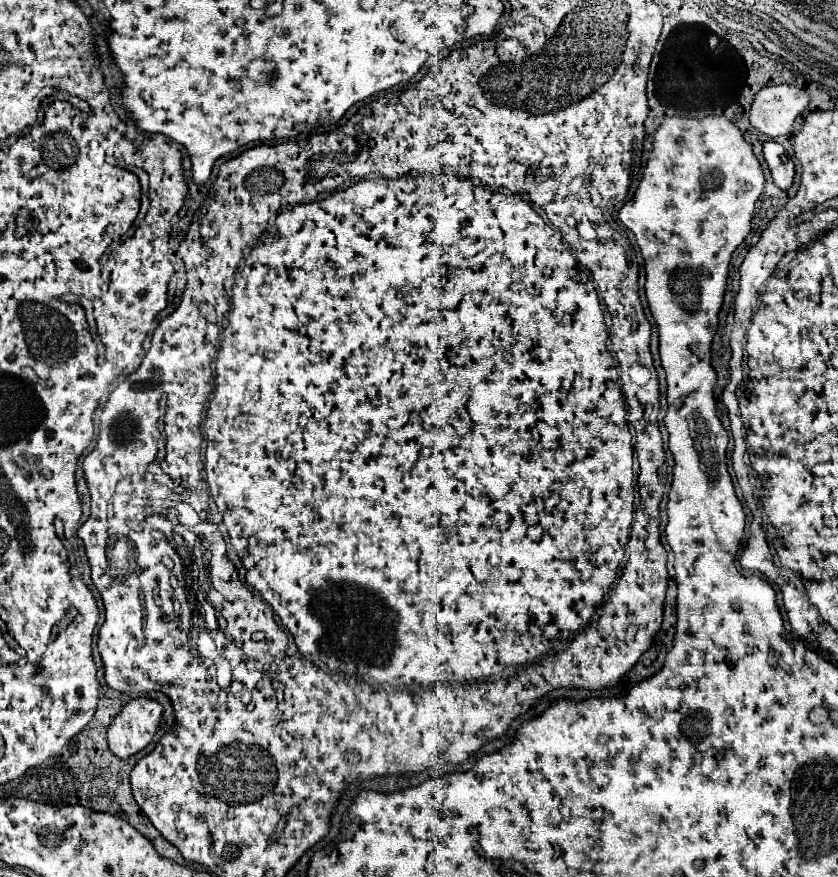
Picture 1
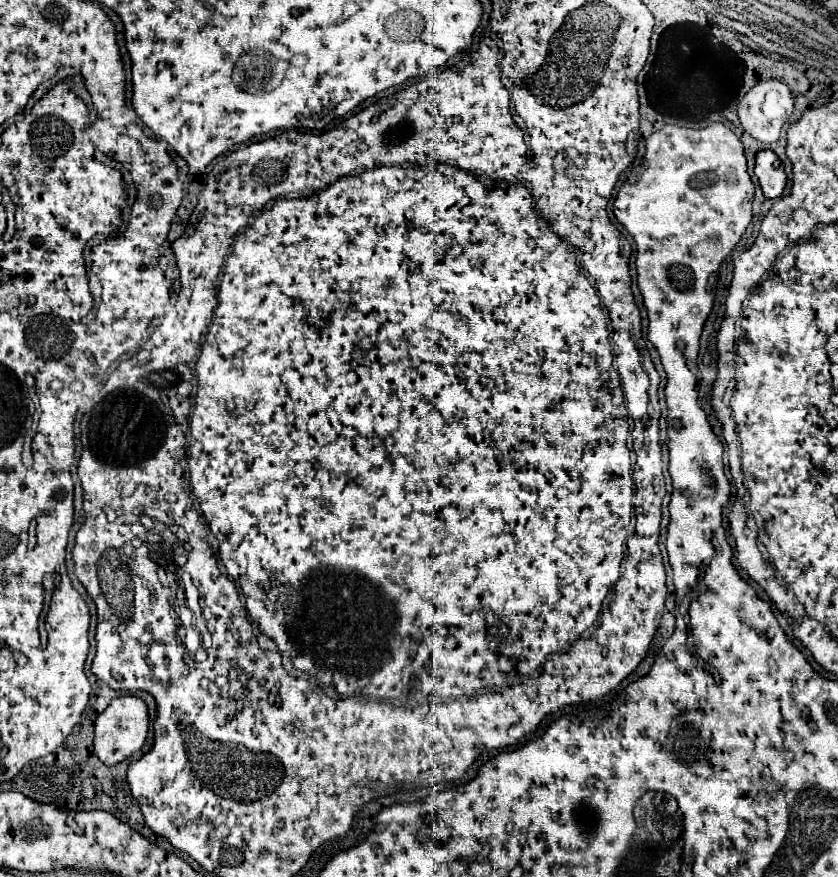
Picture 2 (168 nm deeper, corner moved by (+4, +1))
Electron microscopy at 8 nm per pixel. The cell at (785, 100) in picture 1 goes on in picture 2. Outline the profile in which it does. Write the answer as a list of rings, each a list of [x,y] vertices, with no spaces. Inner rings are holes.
[[[766,81],[754,85],[738,103],[738,117],[746,133],[764,143],[774,143],[780,137],[782,125],[794,111],[790,87],[782,81]]]

